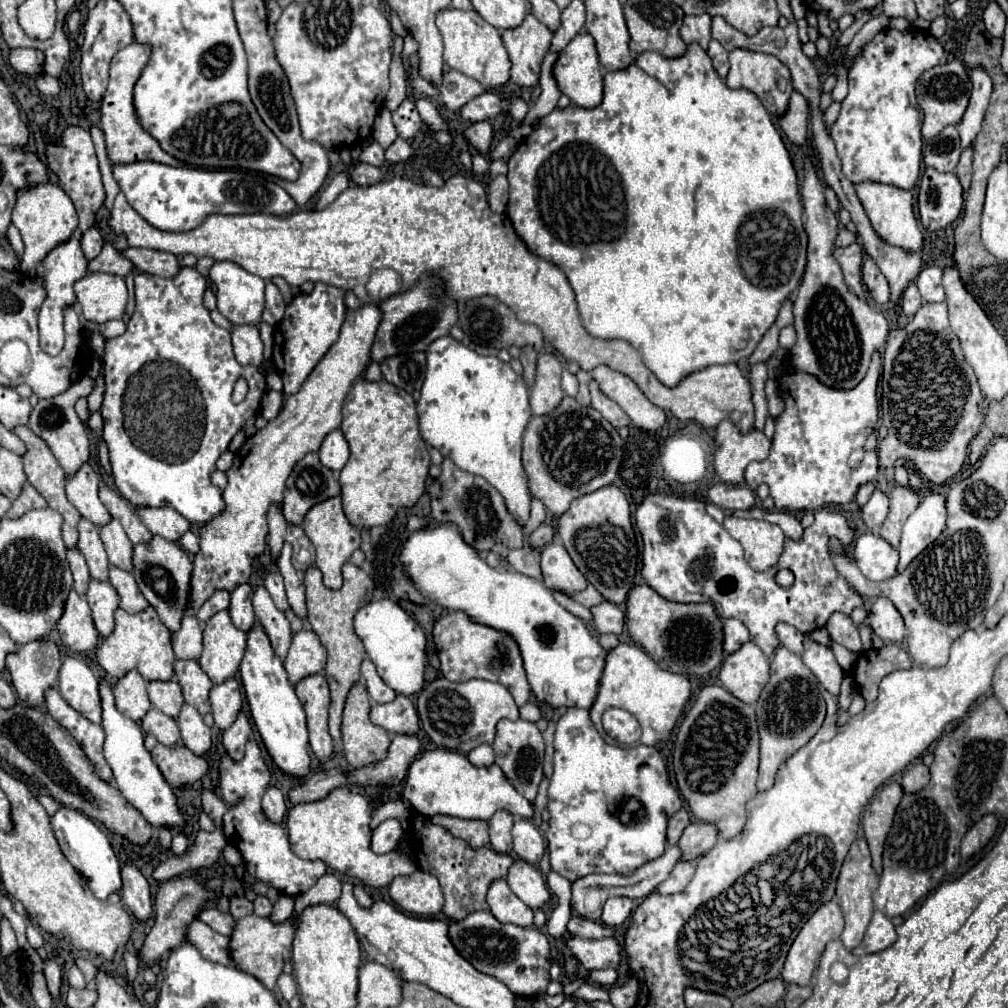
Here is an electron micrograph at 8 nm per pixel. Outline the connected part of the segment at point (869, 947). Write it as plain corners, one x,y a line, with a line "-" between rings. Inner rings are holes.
880,910
874,912
874,918
864,934
862,944
854,950
856,954
872,954
872,952
880,952
888,946
892,946
896,940
896,932
894,932
894,924
890,922
888,916
884,916

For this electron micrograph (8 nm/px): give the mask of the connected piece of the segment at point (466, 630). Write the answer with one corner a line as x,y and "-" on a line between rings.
458,610
454,614
444,614
436,622
434,642
436,642
444,678
448,678
452,682
466,682
466,680
474,680
474,678
500,682
508,688
508,692
512,692
518,706
528,702
530,684
526,678
520,648
510,634
490,628
490,626
484,626
484,624
478,624
466,612

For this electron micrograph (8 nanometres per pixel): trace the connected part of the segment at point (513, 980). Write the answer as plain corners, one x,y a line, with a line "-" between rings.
474,912
460,922
450,924
450,938
456,950
480,972
498,978
514,994
536,998
546,992
550,982
550,944
536,928
500,924
490,912

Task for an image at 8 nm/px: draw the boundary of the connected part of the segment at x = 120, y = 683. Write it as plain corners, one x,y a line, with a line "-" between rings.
130,670
122,678
118,678
112,686
112,694
116,700
116,708
136,722
140,722
148,708
152,708
146,694
146,682
136,670

